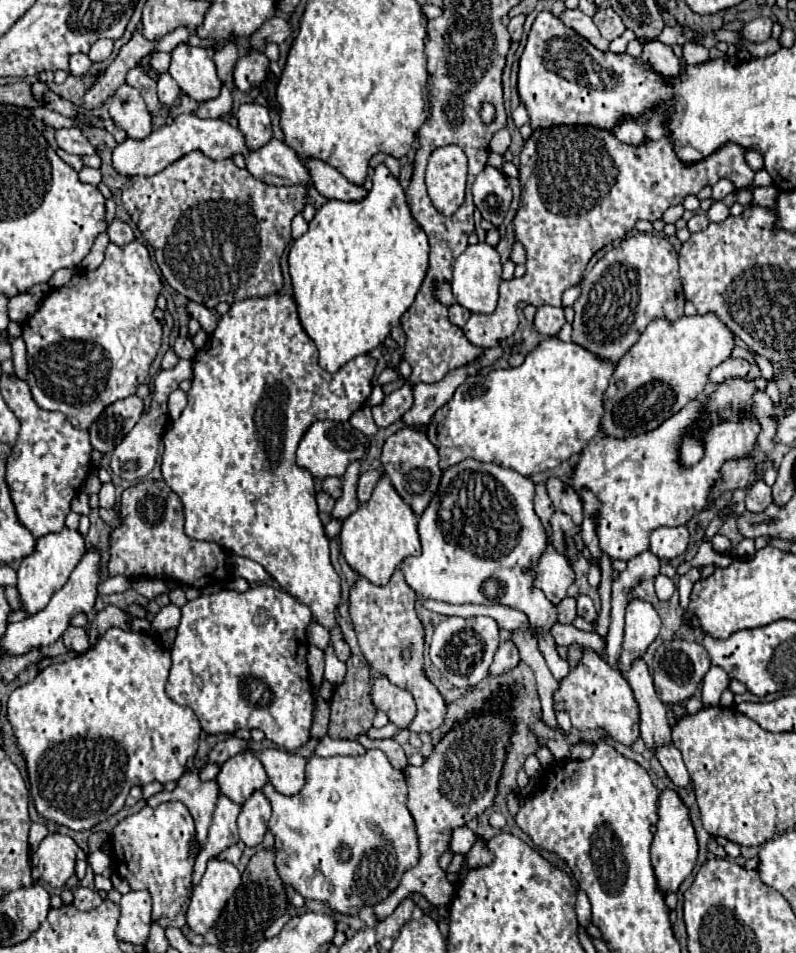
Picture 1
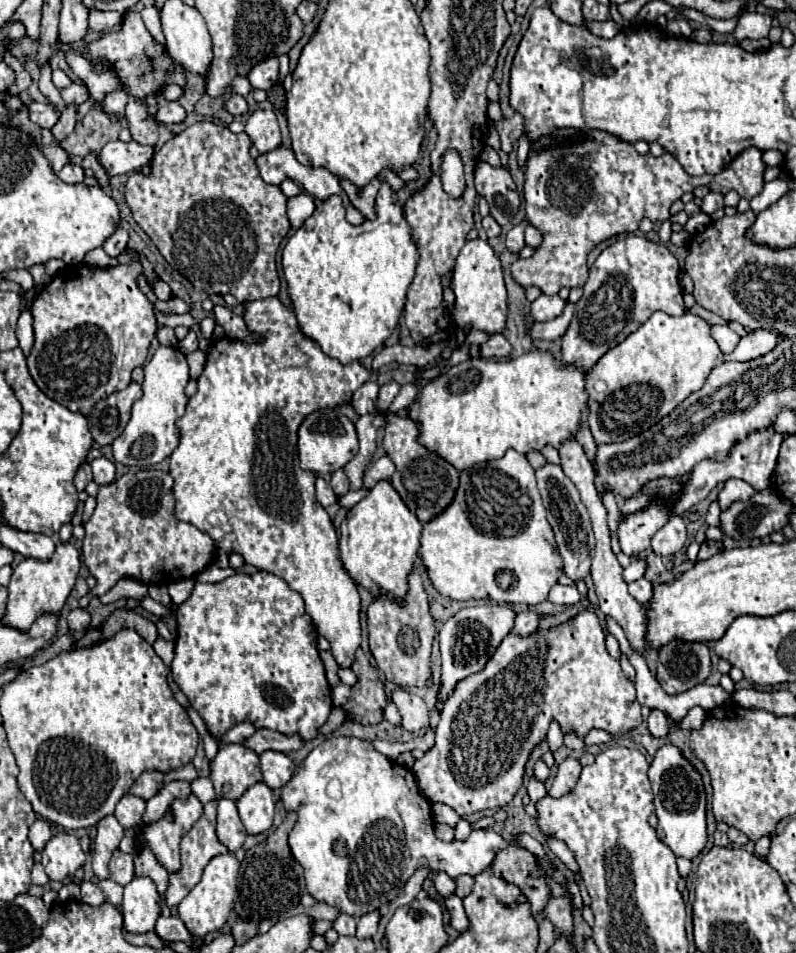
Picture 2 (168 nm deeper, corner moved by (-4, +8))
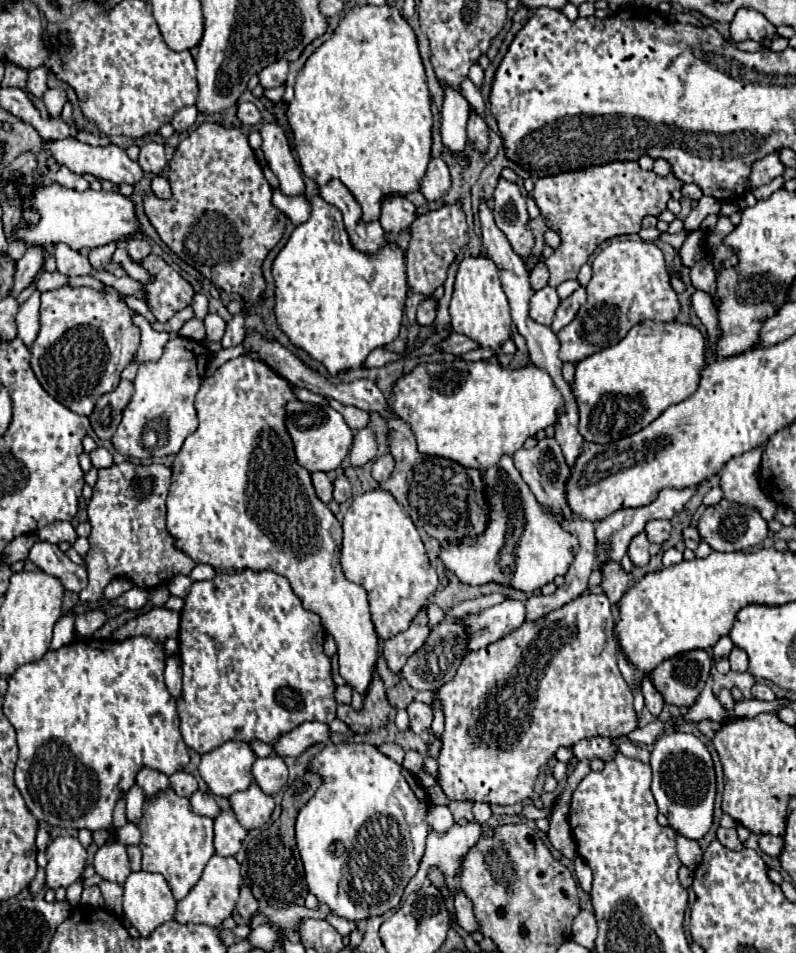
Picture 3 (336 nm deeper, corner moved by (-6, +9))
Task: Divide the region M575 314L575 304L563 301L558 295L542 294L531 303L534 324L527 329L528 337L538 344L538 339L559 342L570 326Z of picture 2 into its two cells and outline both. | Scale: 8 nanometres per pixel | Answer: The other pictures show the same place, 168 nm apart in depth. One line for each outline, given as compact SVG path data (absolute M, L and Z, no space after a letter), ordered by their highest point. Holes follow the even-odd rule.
M542 294L531 303L531 315L535 322L546 322L560 317L564 312L567 301L558 295Z
M567 302L564 312L560 317L552 319L552 321L534 322L527 329L528 337L535 344L538 344L538 339L544 339L544 341L554 341L556 339L556 342L559 342L570 326L573 314L575 314L575 304Z

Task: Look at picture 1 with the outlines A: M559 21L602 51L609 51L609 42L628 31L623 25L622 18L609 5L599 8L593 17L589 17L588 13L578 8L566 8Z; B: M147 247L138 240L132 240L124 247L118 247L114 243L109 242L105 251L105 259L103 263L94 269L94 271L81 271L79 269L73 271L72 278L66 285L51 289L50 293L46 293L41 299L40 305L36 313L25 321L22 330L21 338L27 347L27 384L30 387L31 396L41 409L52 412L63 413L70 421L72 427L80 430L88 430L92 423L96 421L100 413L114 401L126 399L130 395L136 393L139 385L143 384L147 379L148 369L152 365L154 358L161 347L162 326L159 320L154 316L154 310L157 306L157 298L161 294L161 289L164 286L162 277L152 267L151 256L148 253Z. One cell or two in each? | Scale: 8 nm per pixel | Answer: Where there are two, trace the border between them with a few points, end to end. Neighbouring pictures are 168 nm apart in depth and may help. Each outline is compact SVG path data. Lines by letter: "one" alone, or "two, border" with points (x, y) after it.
A: two, border (592, 17), (591, 19), (597, 31), (608, 42)
B: one

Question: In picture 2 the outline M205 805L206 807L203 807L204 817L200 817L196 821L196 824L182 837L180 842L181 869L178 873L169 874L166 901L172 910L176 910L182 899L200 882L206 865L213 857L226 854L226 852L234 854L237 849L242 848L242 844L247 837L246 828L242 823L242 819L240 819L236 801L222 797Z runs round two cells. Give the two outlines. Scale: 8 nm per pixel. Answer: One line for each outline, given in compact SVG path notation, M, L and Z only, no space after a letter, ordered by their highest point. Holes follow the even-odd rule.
M226 797L217 800L216 833L219 841L234 854L237 849L242 848L242 844L246 840L246 828L240 819L236 801Z
M218 800L206 803L206 807L203 807L204 817L200 817L200 819L196 821L196 824L192 826L192 829L182 837L182 841L180 842L182 867L178 873L169 874L169 884L166 891L167 905L171 907L172 910L176 910L178 904L182 902L182 899L200 882L200 878L208 862L217 855L223 855L229 852L226 845L219 841L216 833L217 803Z

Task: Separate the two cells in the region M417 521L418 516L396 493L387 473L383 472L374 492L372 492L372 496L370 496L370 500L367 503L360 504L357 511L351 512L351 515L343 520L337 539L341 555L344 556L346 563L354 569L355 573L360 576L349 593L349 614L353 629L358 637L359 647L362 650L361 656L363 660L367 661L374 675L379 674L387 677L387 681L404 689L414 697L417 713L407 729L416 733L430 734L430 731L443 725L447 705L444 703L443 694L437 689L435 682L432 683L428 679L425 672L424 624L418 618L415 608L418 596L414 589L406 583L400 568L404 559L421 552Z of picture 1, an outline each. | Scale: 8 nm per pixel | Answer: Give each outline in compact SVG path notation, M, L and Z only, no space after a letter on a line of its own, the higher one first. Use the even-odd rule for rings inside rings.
M383 472L370 500L343 520L337 537L341 555L359 576L376 586L384 586L404 559L421 552L417 521L418 516L396 493L387 473Z
M401 568L394 571L390 581L384 586L376 586L360 576L351 587L349 595L349 614L363 660L367 661L374 675L387 677L387 681L414 697L417 713L407 729L430 734L433 729L441 727L447 705L444 703L443 694L437 689L435 682L432 683L428 679L425 672L424 624L418 618L415 608L418 596L406 583Z

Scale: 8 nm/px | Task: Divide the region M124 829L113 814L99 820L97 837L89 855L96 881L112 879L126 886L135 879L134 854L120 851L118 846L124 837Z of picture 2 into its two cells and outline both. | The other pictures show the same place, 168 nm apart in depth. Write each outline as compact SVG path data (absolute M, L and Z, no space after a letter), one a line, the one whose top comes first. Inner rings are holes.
M113 814L107 815L99 820L97 824L97 837L92 844L92 852L89 855L96 881L105 880L110 877L109 861L114 851L124 837L124 829L118 823Z
M120 849L114 851L109 864L110 877L121 886L126 886L135 879L134 872L134 854L125 853Z

